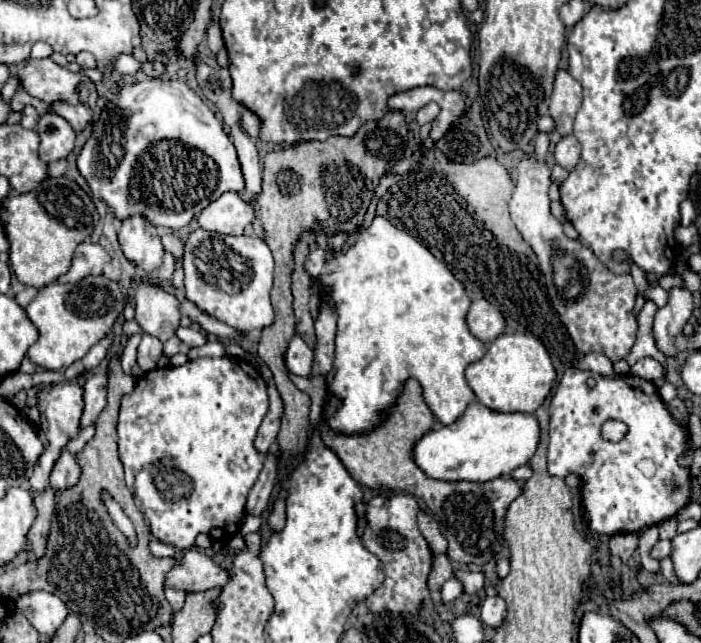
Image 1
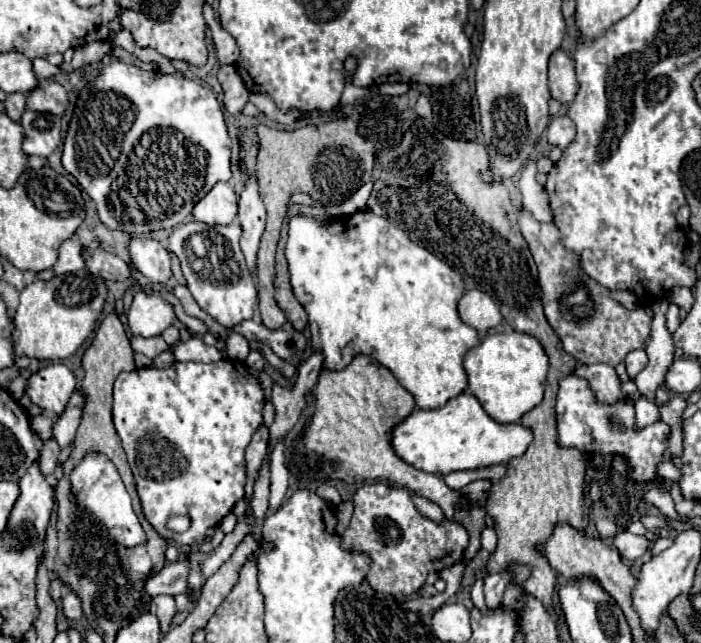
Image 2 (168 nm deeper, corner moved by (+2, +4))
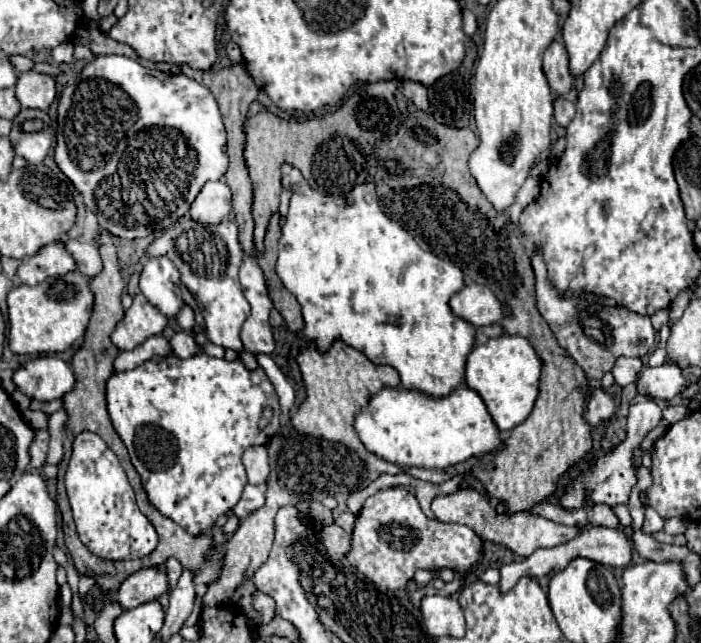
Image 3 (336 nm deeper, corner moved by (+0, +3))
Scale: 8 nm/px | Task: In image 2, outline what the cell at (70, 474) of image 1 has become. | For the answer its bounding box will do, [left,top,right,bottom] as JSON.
[38,438,60,476]

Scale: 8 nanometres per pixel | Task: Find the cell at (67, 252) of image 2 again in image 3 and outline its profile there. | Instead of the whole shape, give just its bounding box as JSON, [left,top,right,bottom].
[18,241,76,285]

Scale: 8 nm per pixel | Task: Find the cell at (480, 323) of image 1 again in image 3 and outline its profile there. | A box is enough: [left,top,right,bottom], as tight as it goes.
[450,285,502,327]

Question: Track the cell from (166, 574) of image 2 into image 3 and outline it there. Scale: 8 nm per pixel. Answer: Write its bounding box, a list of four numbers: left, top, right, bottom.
[116,569,168,609]

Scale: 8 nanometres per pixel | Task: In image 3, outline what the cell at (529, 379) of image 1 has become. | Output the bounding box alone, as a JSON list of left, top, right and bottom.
[466,335,542,431]

